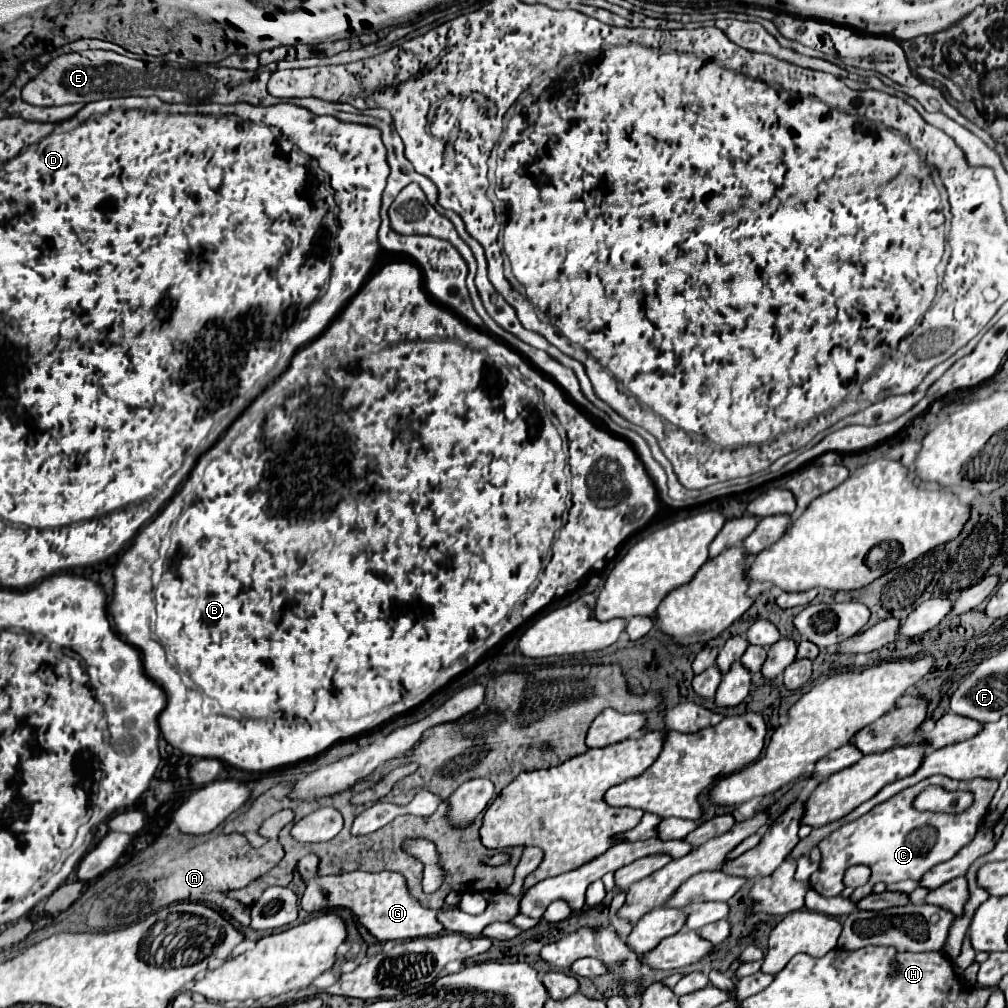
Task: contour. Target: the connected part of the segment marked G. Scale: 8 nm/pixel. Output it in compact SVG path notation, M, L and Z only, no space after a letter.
M314 854L304 856L297 864L297 870L306 885L302 910L324 912L332 908L348 908L378 942L430 938L442 932L442 926L436 920L440 910L418 906L418 902L406 892L406 880L398 872L348 872L342 876L320 876L318 864L319 859Z

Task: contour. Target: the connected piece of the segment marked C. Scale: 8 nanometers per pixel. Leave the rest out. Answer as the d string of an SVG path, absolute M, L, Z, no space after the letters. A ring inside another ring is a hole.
M930 776L906 790L898 792L890 800L872 808L868 814L838 828L836 832L832 832L828 838L824 838L818 844L818 848L822 852L822 862L820 862L820 868L810 876L810 886L816 892L829 892L829 897L840 895L846 888L842 882L844 872L852 864L864 864L872 870L866 886L856 888L850 896L854 902L858 902L870 894L872 886L878 882L892 884L892 882L900 882L900 880L918 880L932 866L950 860L964 844L968 844L976 836L978 824L982 822L996 790L998 790L998 780L975 778L970 781L957 781L946 776ZM928 785L940 785L950 791L971 791L974 794L974 802L962 814L918 812L910 806L910 800L924 786Z

